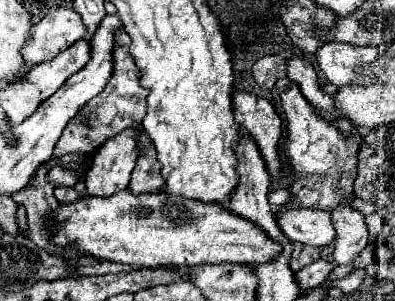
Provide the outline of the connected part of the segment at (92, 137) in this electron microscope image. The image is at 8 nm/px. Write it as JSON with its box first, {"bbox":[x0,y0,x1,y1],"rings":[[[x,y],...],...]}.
{"bbox":[55,29,147,159],"rings":[[[121,29],[115,33],[115,47],[113,47],[113,75],[111,81],[107,83],[107,87],[101,91],[99,97],[91,99],[91,103],[87,103],[87,107],[83,107],[83,115],[87,115],[89,123],[79,123],[79,117],[71,119],[71,123],[67,123],[63,129],[63,135],[57,141],[55,147],[55,159],[59,155],[67,155],[67,153],[77,153],[83,151],[85,155],[95,153],[97,147],[107,141],[109,137],[113,137],[115,133],[121,133],[127,127],[137,127],[141,125],[141,119],[145,117],[147,105],[145,105],[145,97],[147,97],[147,89],[143,89],[139,85],[139,69],[135,67],[135,61],[131,59],[129,53],[129,45],[131,39],[129,35]]]}

